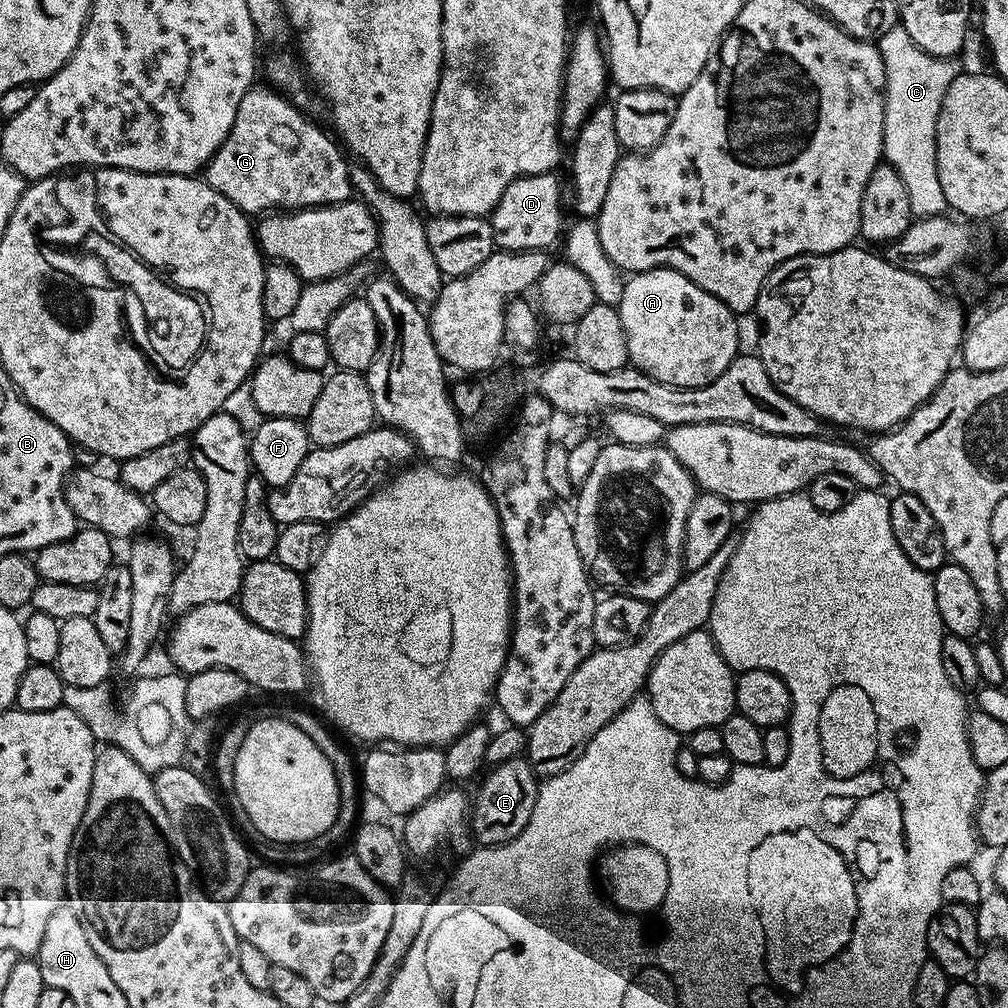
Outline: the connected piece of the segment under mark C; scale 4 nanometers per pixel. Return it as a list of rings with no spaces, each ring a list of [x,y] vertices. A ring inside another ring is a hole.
[[[902,26],[886,30],[886,34],[882,34],[879,38],[878,47],[886,70],[883,159],[894,170],[898,170],[898,178],[902,178],[902,183],[906,185],[906,194],[910,194],[910,210],[913,217],[943,216],[948,203],[946,194],[942,194],[942,182],[938,182],[936,123],[938,110],[942,106],[942,98],[946,98],[946,90],[950,90],[950,82],[954,82],[954,78],[958,75],[955,64],[957,61],[952,58],[932,56],[926,50],[922,50]]]

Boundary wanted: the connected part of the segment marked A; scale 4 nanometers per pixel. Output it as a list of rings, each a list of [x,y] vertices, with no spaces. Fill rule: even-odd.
[[[673,268],[629,275],[618,307],[631,367],[639,368],[658,382],[675,388],[706,386],[738,355],[737,313]]]

